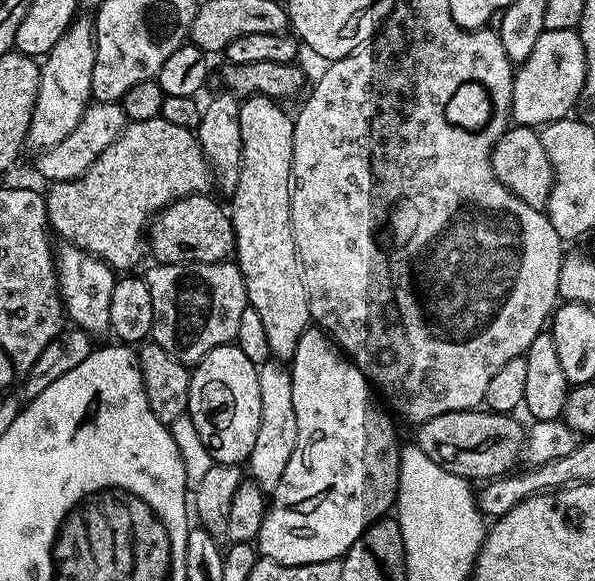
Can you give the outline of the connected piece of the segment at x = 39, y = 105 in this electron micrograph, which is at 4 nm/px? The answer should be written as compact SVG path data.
M77 17L66 33L60 37L58 44L54 44L54 48L46 55L40 66L40 87L34 104L34 112L30 116L27 140L27 145L33 146L33 151L48 150L54 144L66 140L66 136L70 136L70 132L74 132L74 128L78 128L78 120L82 120L82 116L93 101L92 81L94 80L95 55L96 32L93 19L91 17Z

